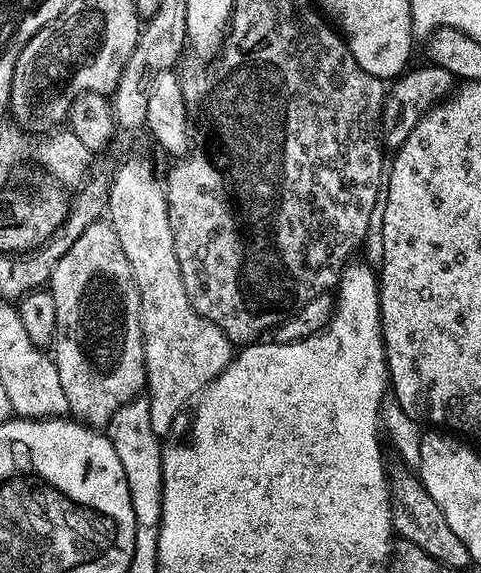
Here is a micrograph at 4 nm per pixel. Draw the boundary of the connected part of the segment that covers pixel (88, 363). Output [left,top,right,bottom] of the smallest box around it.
[50,222,146,428]

